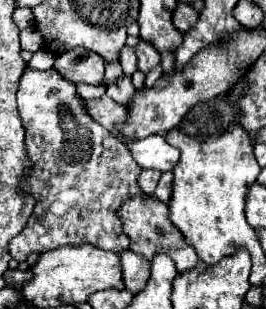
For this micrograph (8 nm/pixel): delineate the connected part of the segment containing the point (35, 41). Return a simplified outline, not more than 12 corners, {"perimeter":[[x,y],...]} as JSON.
{"perimeter":[[34,26],[20,32],[24,50],[42,50],[42,34]]}

